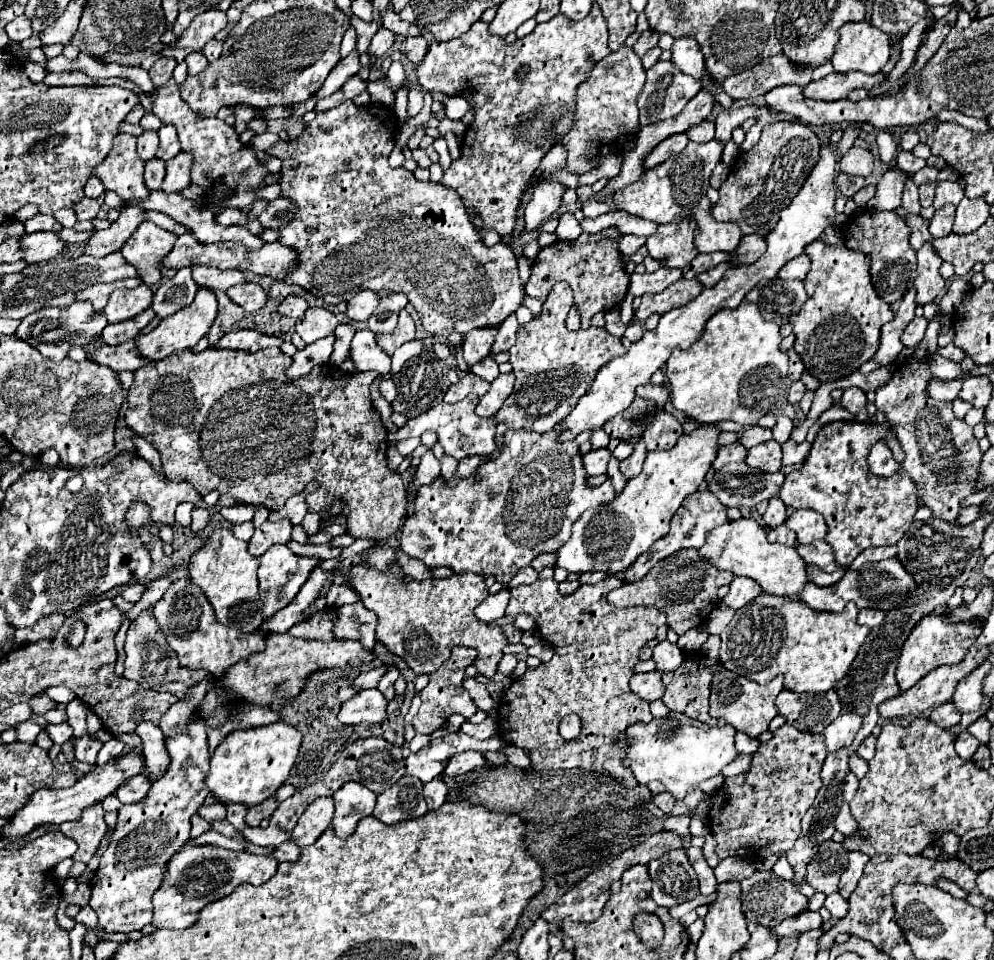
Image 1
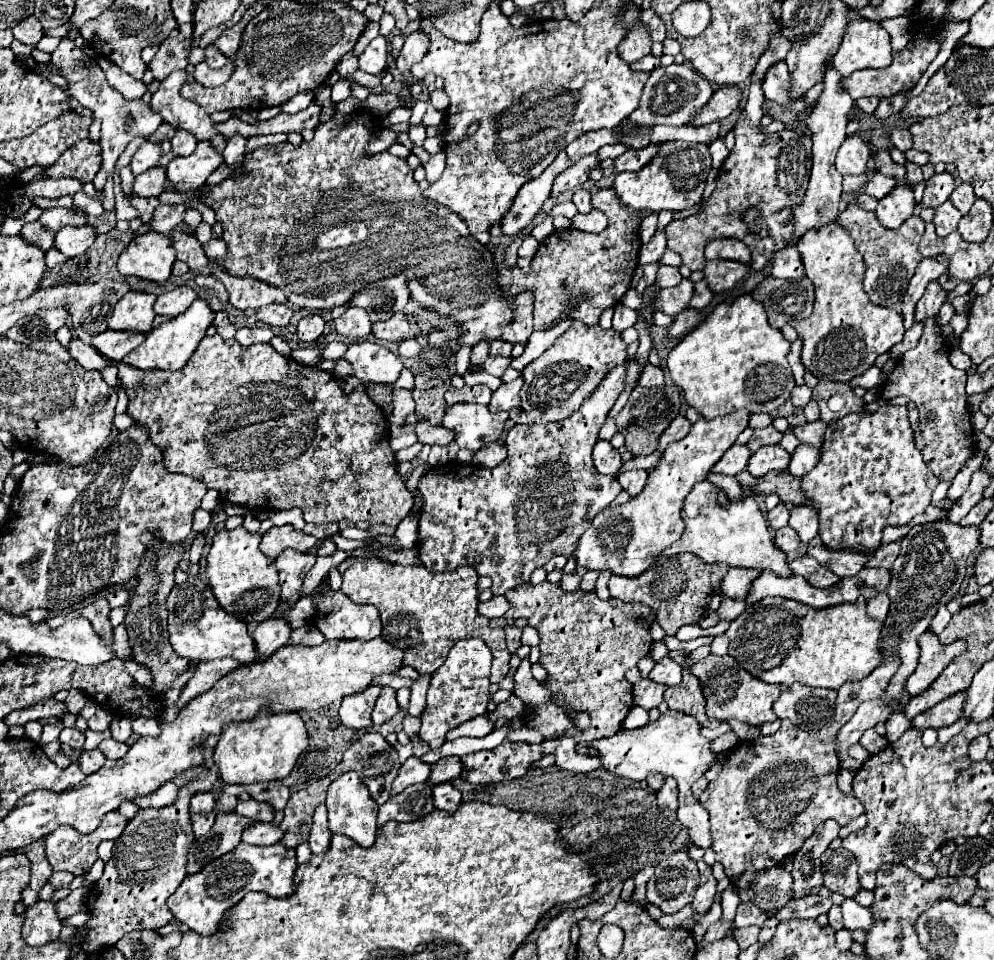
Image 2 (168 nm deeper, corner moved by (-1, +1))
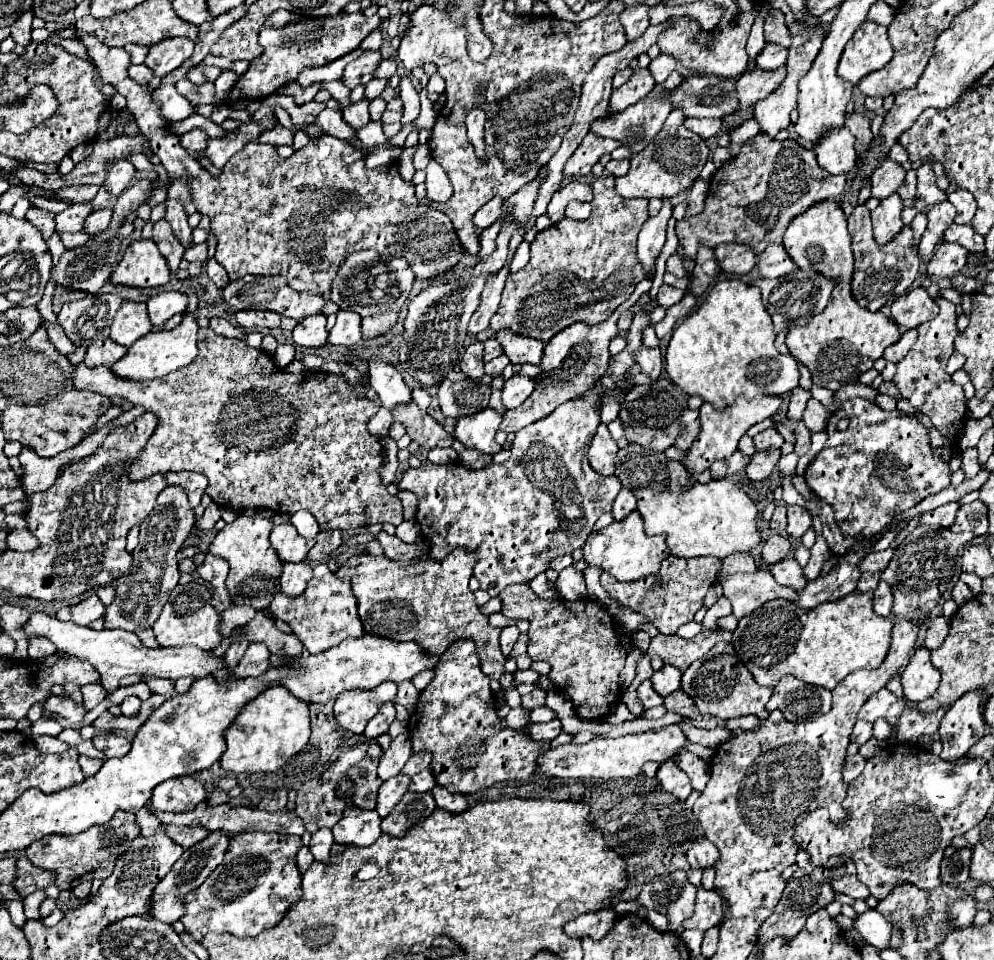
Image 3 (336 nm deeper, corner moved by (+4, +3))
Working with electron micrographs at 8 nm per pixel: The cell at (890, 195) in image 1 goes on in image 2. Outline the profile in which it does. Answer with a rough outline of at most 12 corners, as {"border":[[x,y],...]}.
{"border":[[898,184],[878,202],[876,216],[888,230],[914,214],[914,194]]}

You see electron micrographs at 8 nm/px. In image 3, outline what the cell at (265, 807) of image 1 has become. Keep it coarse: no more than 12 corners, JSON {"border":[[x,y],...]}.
{"border":[[229,832],[183,852],[151,896],[155,920],[183,916],[183,894],[223,862]]}

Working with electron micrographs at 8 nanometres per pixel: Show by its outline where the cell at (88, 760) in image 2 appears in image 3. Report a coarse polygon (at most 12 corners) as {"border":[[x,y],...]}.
{"border":[[79,756],[79,766],[85,776],[99,772],[99,758]]}

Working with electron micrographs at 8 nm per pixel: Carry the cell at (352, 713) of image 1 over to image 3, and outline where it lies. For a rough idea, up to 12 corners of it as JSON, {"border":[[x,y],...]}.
{"border":[[397,684],[351,690],[335,700],[335,718],[361,734]]}

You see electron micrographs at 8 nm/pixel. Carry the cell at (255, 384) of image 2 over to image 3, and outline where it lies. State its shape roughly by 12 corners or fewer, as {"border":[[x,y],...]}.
{"border":[[199,330],[189,366],[79,390],[159,418],[133,480],[221,508],[403,522],[379,402]]}

